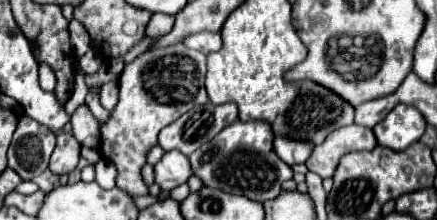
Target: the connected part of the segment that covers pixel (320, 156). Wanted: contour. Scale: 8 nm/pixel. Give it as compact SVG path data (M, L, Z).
M360 125L340 127L332 131L322 145L314 147L312 155L306 161L306 167L318 173L322 179L326 179L334 175L336 165L340 163L340 157L344 157L350 151L370 151L376 145L378 141L372 129L360 127Z

